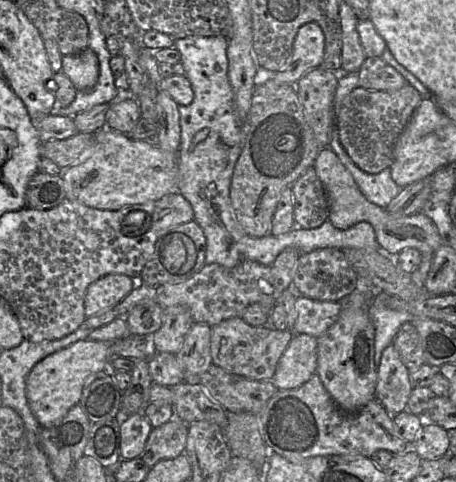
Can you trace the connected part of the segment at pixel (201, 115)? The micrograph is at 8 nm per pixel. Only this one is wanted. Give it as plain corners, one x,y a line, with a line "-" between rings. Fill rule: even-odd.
189,36
175,40
173,45
180,53
185,76
194,92
194,99
189,105
178,106
178,192
191,204
193,220
198,223
206,237
206,264
215,263
232,268
242,260
251,260
271,266
277,256
287,248
294,248
301,254
323,248
379,250
375,230
366,221
346,230
335,228
327,219
314,229
295,226
285,234
269,233
259,238
246,234
236,219
230,199
231,179
242,150
242,122
237,116
234,94
228,79
228,39
223,36
-
203,128
209,129
207,138
198,144
192,144
194,135

